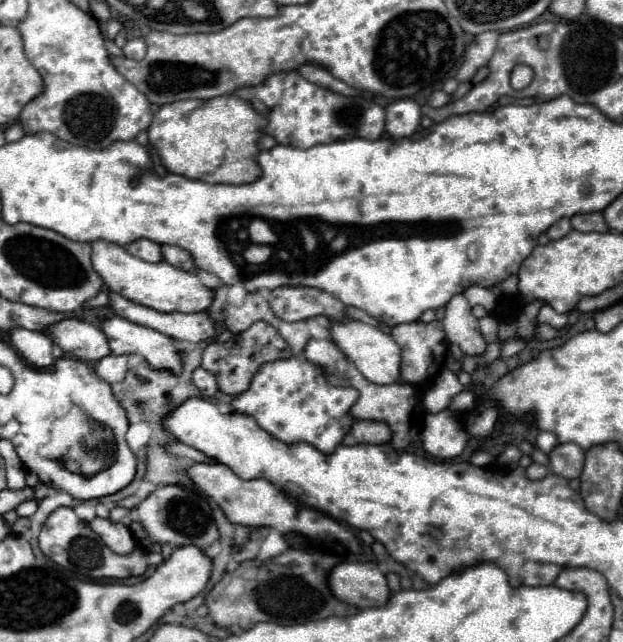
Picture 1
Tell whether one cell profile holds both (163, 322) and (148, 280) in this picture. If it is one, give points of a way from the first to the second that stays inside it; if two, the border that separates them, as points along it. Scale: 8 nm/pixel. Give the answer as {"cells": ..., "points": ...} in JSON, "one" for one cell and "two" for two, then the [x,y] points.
{"cells":"two","points":[[126,299],[161,313],[189,313]]}

